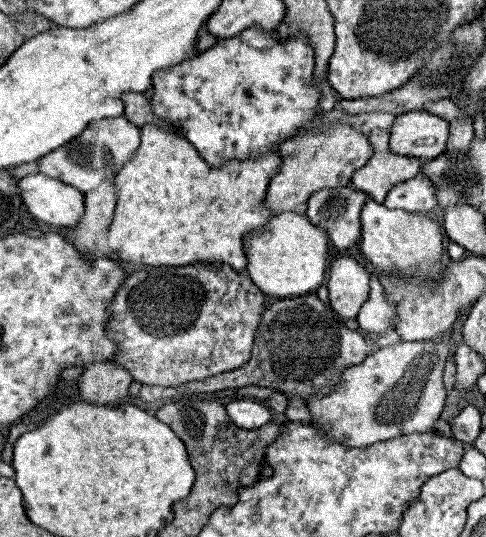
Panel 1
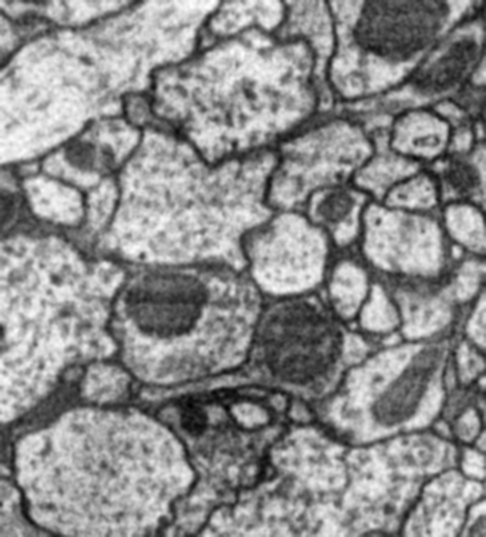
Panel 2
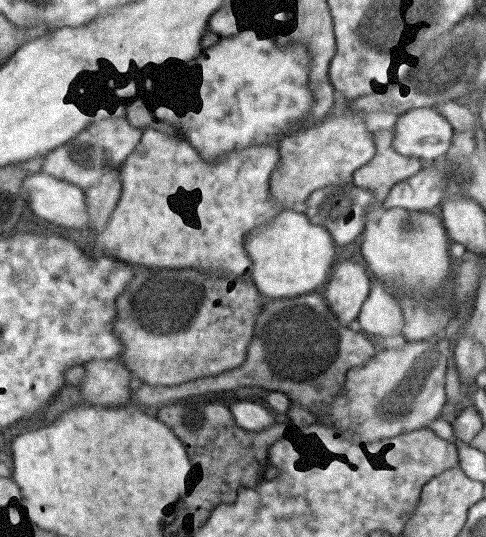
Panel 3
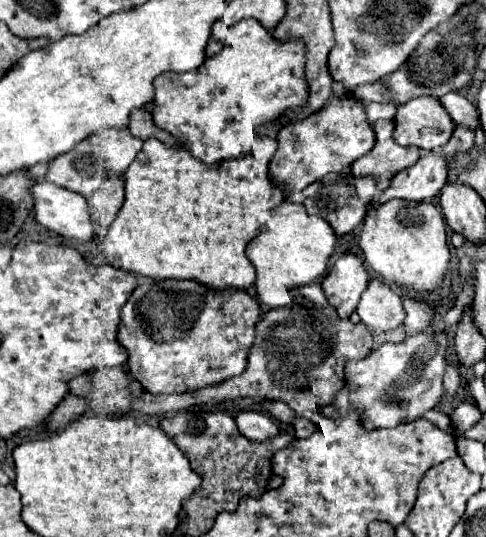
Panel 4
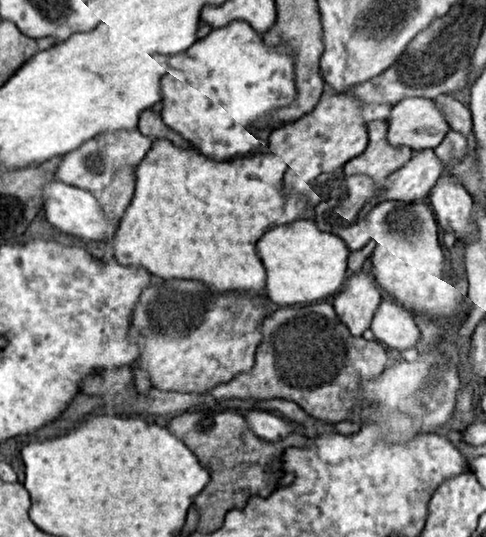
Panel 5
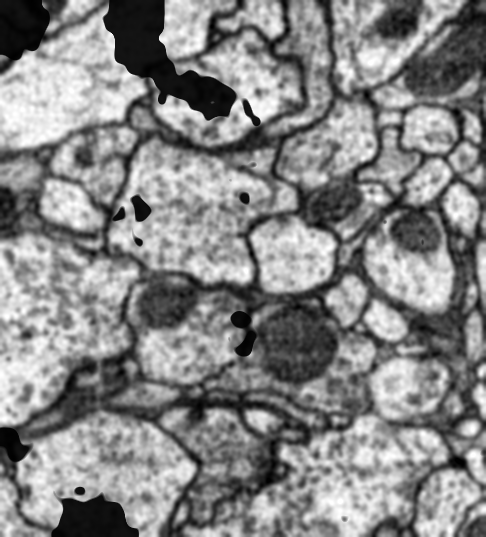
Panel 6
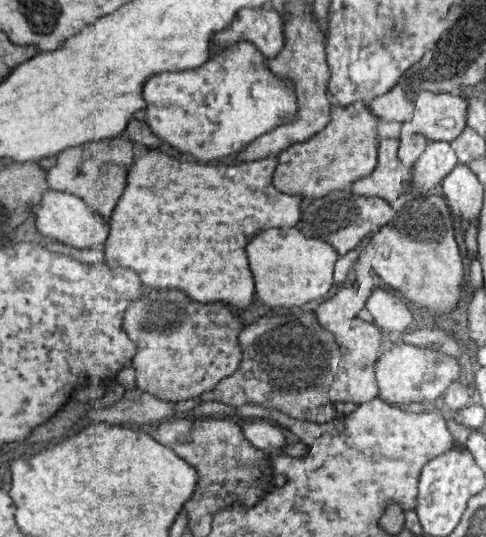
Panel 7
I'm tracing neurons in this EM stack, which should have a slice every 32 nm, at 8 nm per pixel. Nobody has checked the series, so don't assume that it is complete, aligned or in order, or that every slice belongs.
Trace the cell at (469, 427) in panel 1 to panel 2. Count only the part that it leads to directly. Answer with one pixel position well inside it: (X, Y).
(467, 426)

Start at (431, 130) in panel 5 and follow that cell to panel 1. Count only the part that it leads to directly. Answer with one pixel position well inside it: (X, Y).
(417, 134)

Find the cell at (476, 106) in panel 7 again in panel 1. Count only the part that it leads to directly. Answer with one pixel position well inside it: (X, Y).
(445, 109)

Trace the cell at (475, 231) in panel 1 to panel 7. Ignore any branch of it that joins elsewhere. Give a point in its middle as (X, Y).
(464, 193)

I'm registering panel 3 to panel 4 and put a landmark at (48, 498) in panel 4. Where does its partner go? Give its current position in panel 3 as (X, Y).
(46, 489)

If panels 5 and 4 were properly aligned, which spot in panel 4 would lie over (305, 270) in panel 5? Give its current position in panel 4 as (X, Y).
(292, 254)

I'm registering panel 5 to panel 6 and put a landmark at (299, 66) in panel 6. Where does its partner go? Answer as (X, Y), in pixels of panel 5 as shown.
(288, 59)

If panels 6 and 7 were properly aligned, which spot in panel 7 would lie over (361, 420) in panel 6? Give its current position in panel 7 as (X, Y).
(364, 407)

